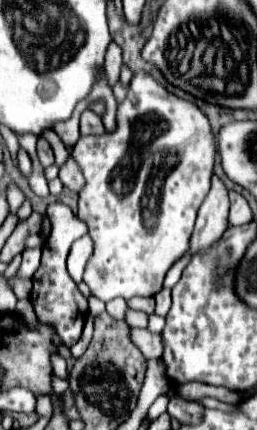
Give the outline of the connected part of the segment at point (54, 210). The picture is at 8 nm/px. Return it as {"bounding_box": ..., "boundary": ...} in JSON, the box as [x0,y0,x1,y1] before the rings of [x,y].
{"bounding_box":[31,203,87,347],"boundary":[[[51,203],[47,207],[47,217],[51,221],[51,235],[47,237],[43,245],[43,257],[41,265],[33,275],[33,289],[31,289],[31,301],[35,303],[35,313],[43,323],[51,323],[57,329],[57,335],[63,339],[67,347],[75,345],[79,341],[79,335],[83,331],[85,319],[87,319],[87,299],[77,289],[77,283],[67,273],[67,255],[75,239],[83,237],[87,233],[87,225],[63,203]]]}

